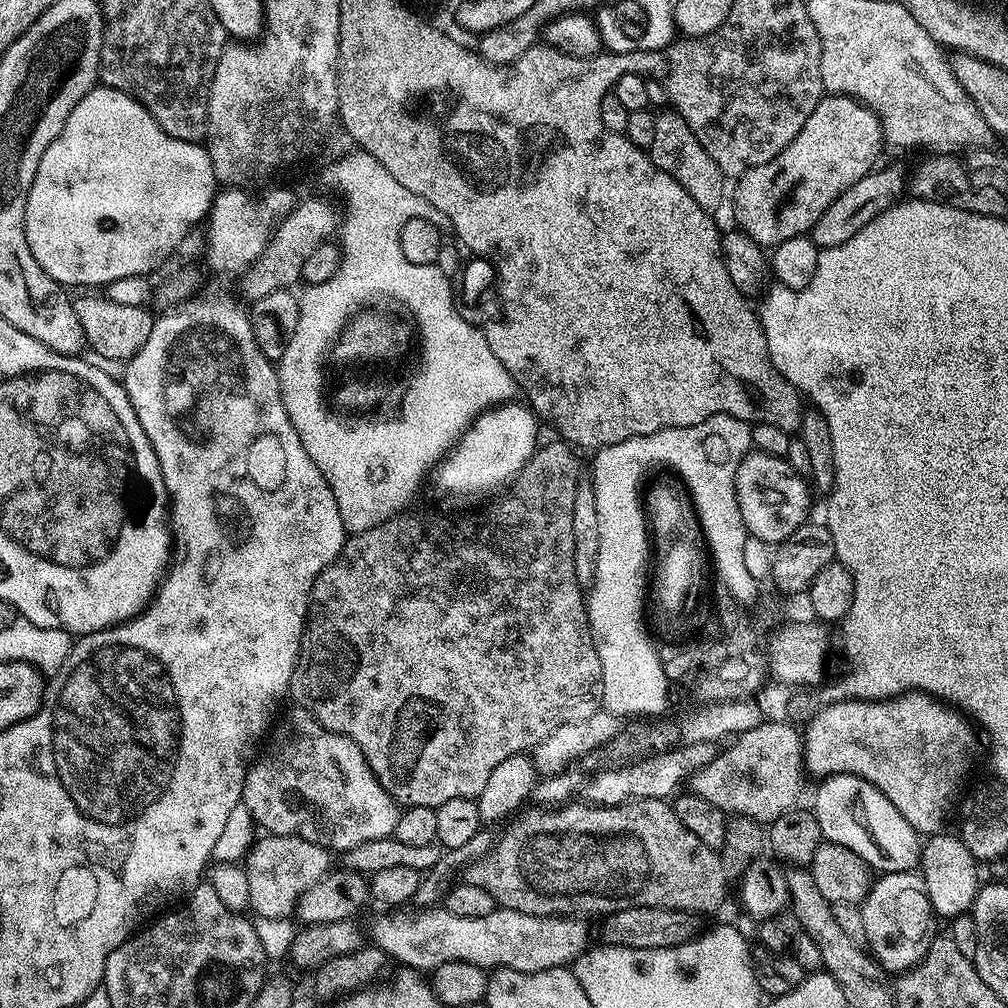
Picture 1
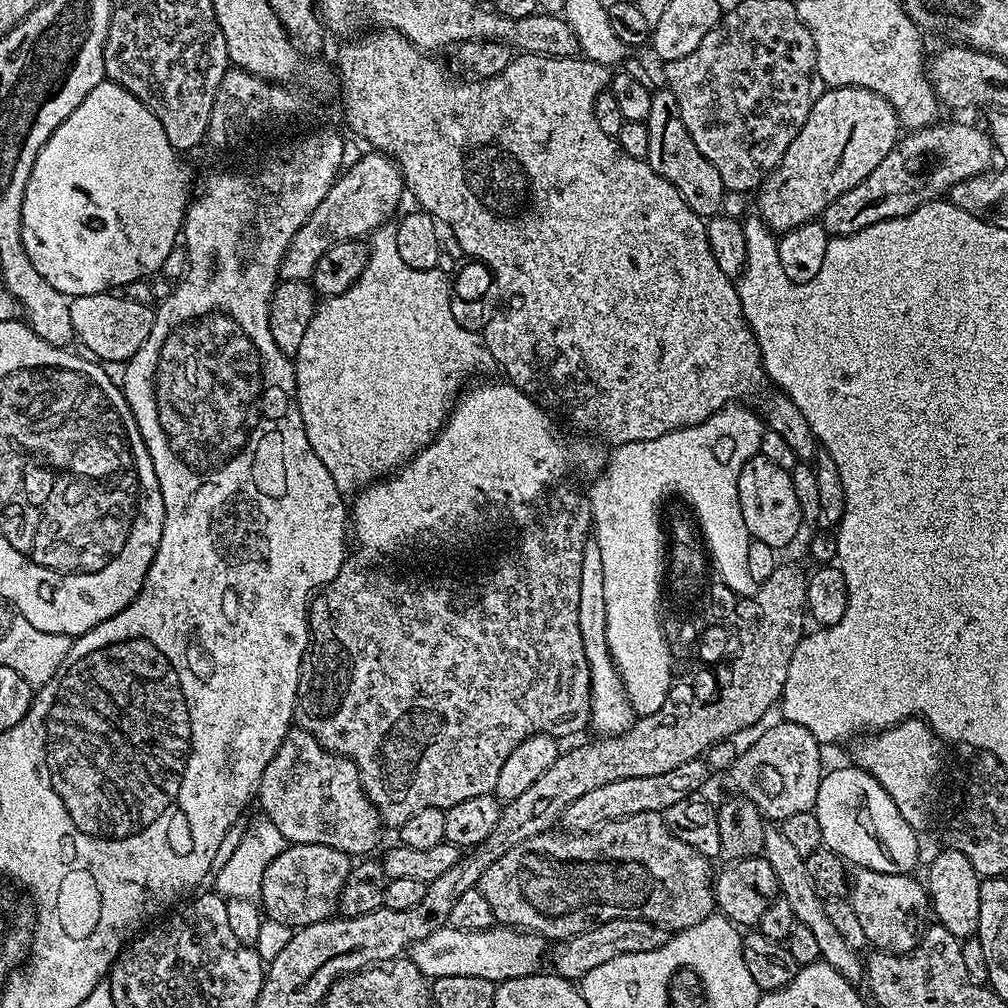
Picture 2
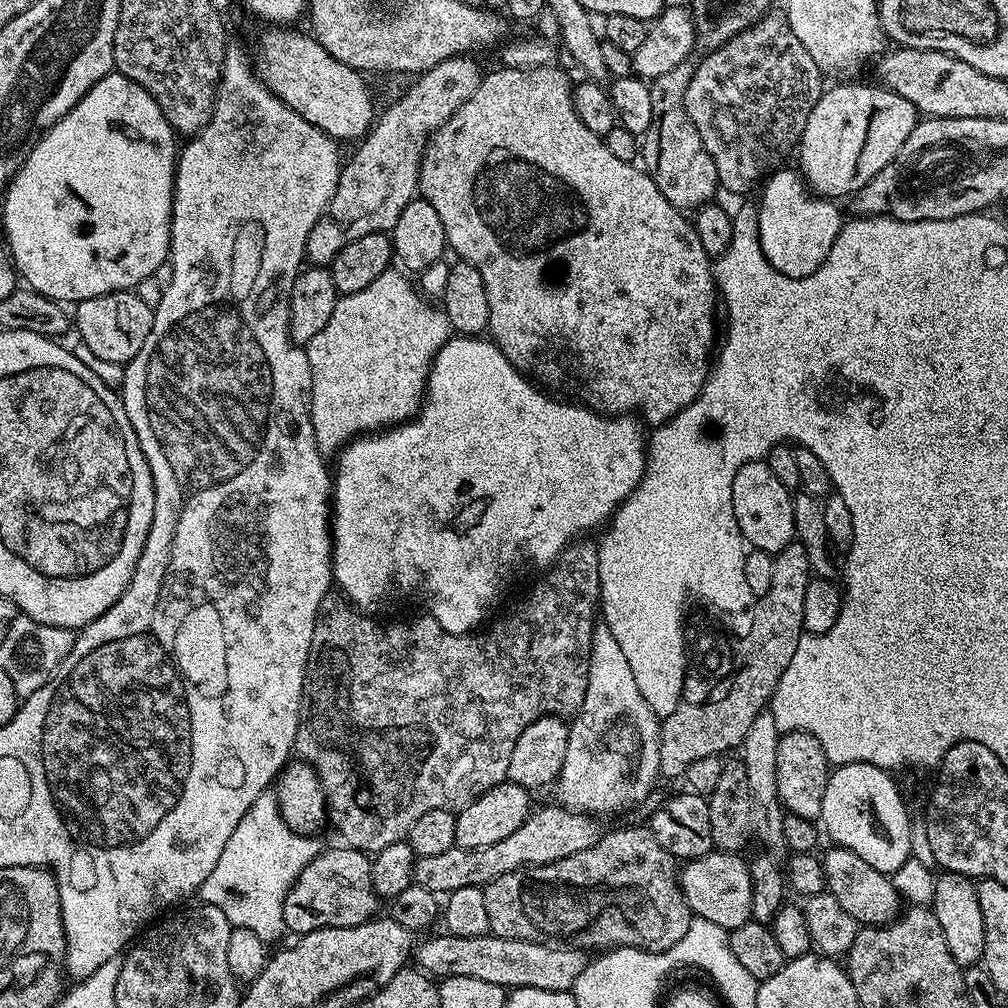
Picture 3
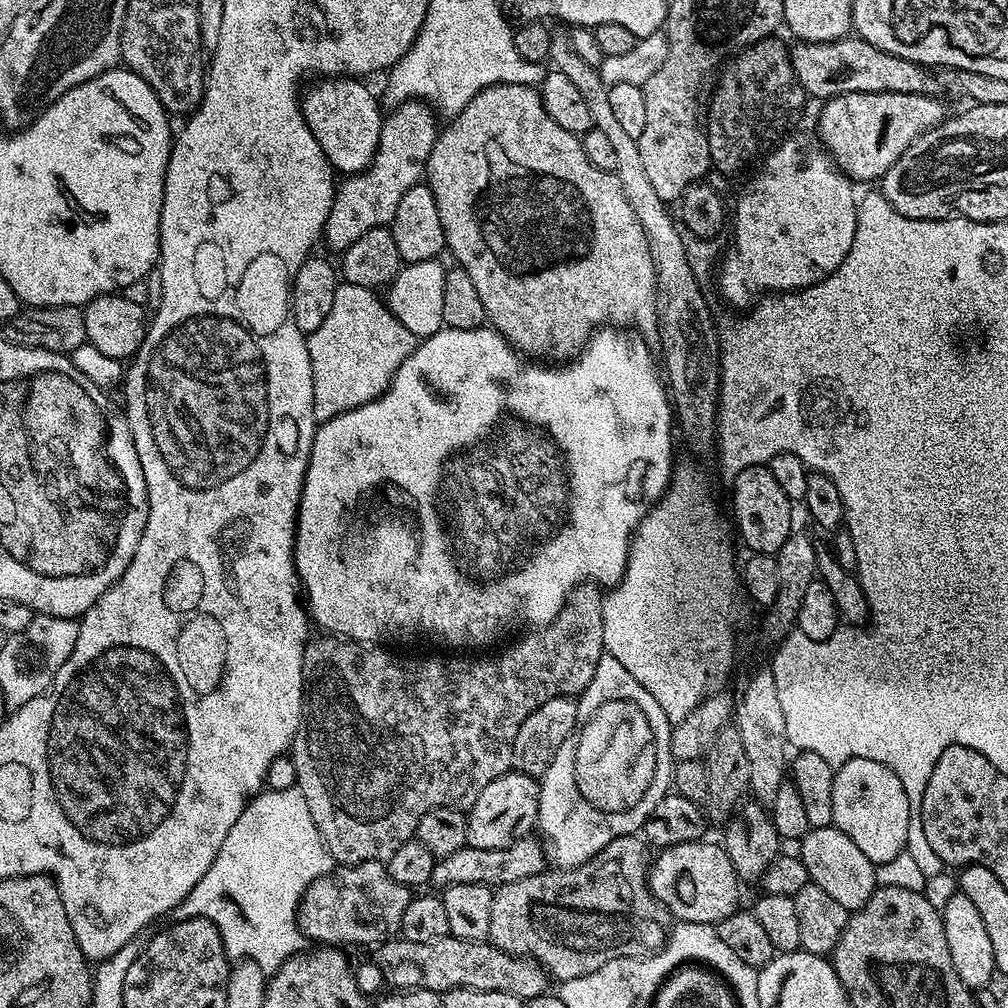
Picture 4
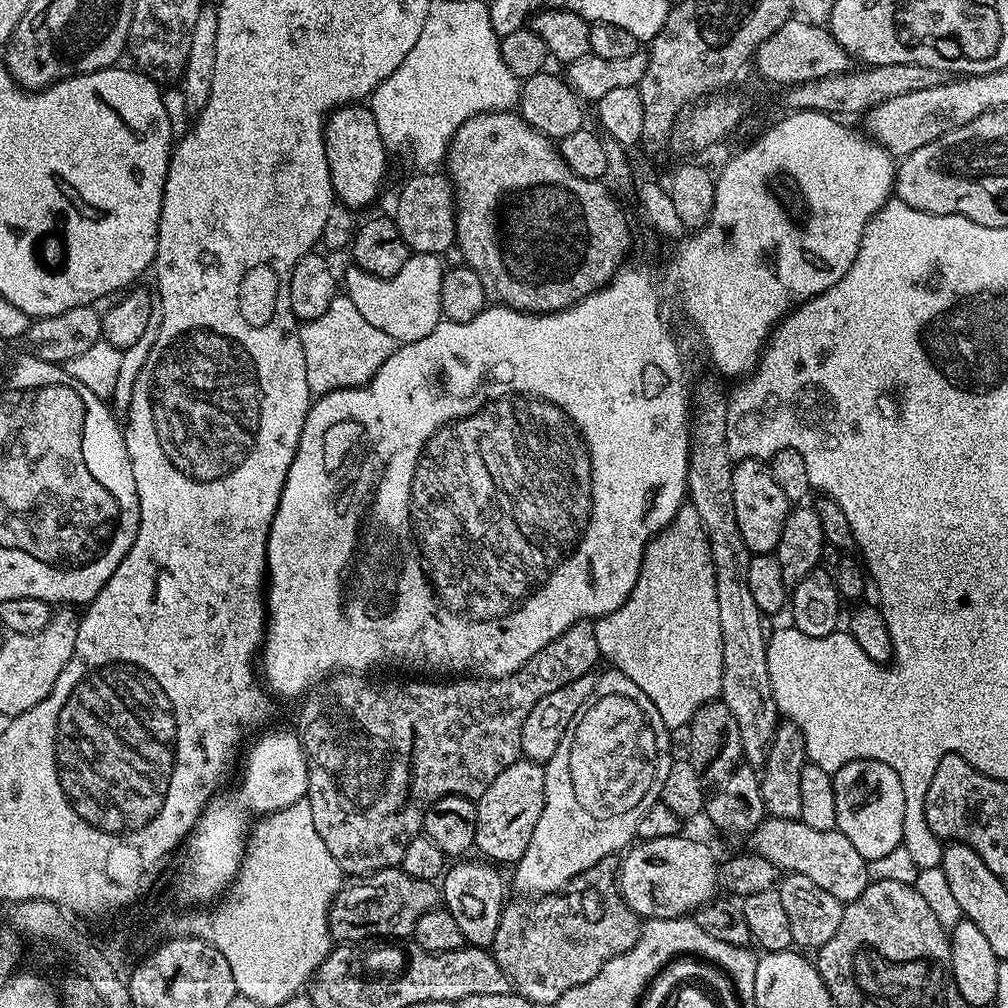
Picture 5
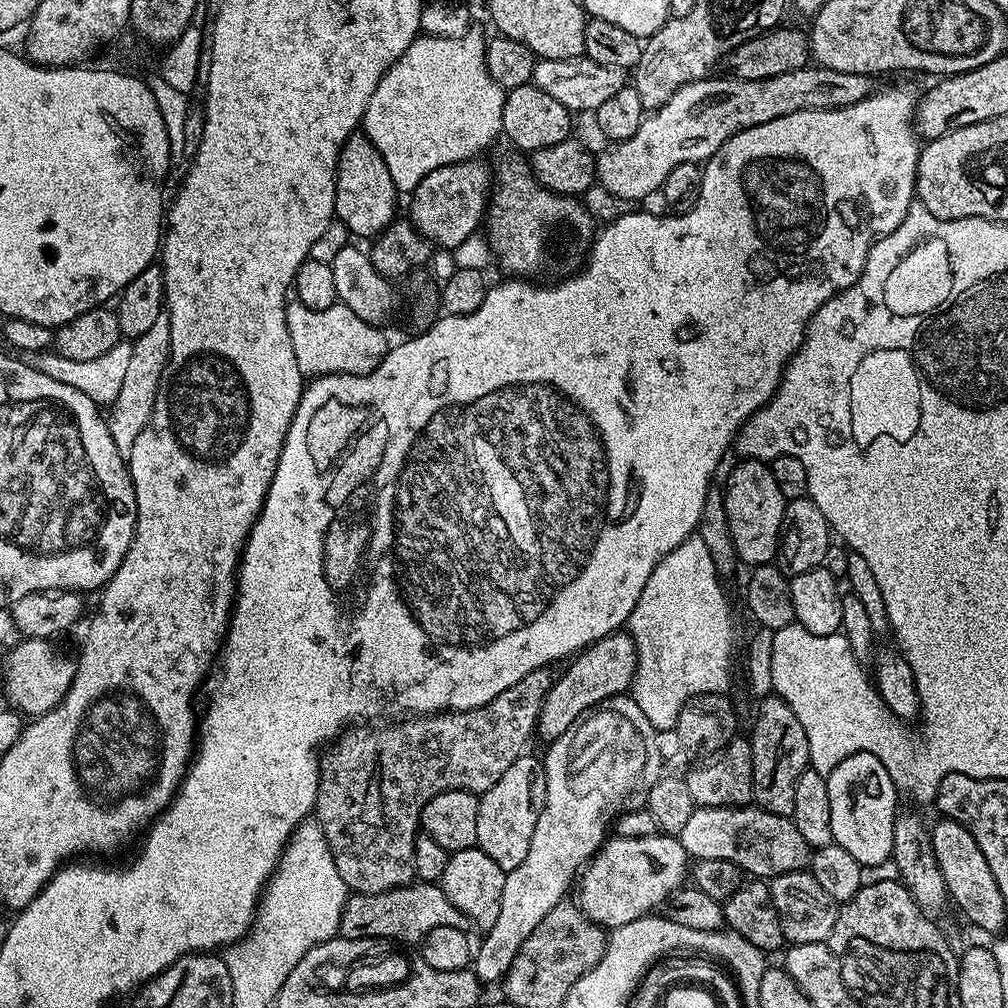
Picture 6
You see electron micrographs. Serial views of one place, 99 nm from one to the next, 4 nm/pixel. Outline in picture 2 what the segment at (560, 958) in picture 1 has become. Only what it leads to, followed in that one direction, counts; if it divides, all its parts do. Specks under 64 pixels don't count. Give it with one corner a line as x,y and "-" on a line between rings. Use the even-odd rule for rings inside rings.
445,926
434,930
434,934
426,934
416,944
411,945
410,959
416,963
418,970
429,978
449,976
450,974
471,974
474,978
486,978
487,980
501,981
519,976
531,976
533,972
541,971
546,960
546,940
536,932
525,932
519,928
507,926
493,926
484,930
462,930

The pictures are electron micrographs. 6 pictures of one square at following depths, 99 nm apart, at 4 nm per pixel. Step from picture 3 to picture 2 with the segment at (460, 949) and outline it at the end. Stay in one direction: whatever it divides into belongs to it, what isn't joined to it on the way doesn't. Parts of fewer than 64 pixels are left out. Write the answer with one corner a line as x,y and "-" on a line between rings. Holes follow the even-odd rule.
642,917
614,918
605,924
594,926
585,932
579,932
577,936
569,936
568,939
559,941
556,948
551,949
550,964
554,967
555,975
573,982
583,980
594,966
602,966
602,962
610,962
610,958
618,958
622,954
642,954
646,950
658,950
670,938
669,929
654,922
646,922

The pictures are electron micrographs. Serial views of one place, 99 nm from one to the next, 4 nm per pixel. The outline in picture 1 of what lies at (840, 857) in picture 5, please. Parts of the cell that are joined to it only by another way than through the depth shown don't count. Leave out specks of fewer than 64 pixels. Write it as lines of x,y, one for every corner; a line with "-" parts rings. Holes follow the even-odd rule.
885,873
873,883
870,894
859,905
862,926
866,926
866,945
876,962
890,974
902,974
917,966
932,944
936,916
924,892
925,882
919,873

